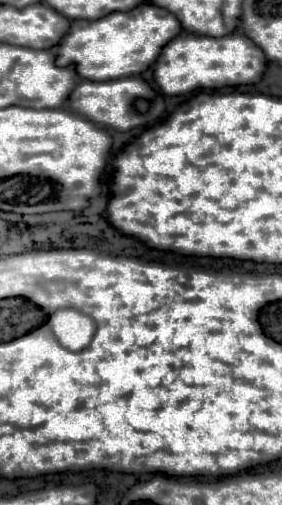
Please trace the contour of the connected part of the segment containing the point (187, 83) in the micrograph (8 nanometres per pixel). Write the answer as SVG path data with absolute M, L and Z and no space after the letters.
M180 33L162 49L160 57L156 59L154 81L158 91L164 95L186 95L202 89L256 83L264 73L264 67L264 53L242 33L232 33L226 37L198 37L190 33Z

